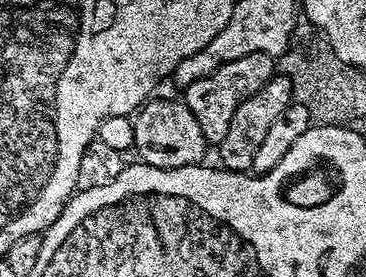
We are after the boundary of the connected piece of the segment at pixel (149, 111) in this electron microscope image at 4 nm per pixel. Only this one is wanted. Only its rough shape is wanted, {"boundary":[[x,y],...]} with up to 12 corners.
{"boundary":[[185,100],[133,114],[143,165],[200,165],[208,146]]}

